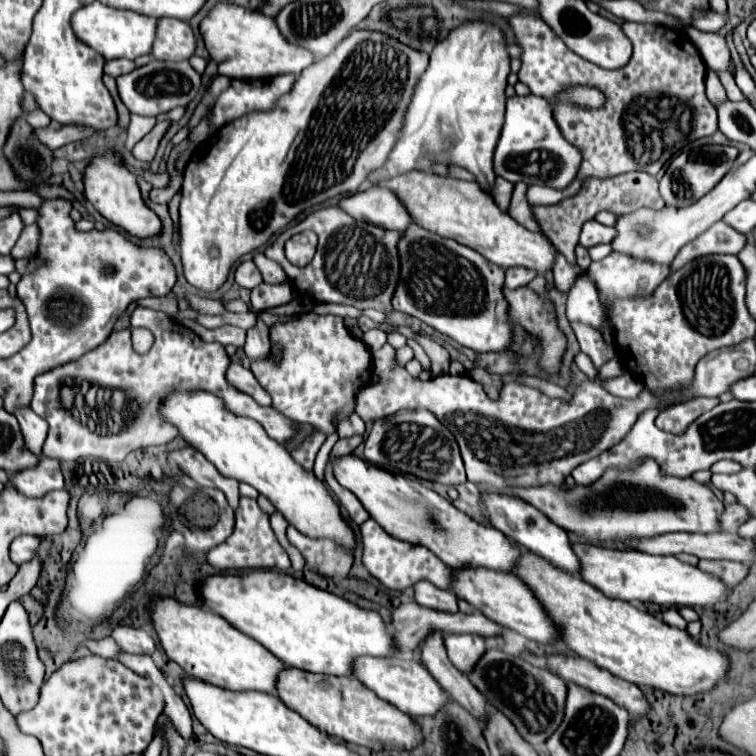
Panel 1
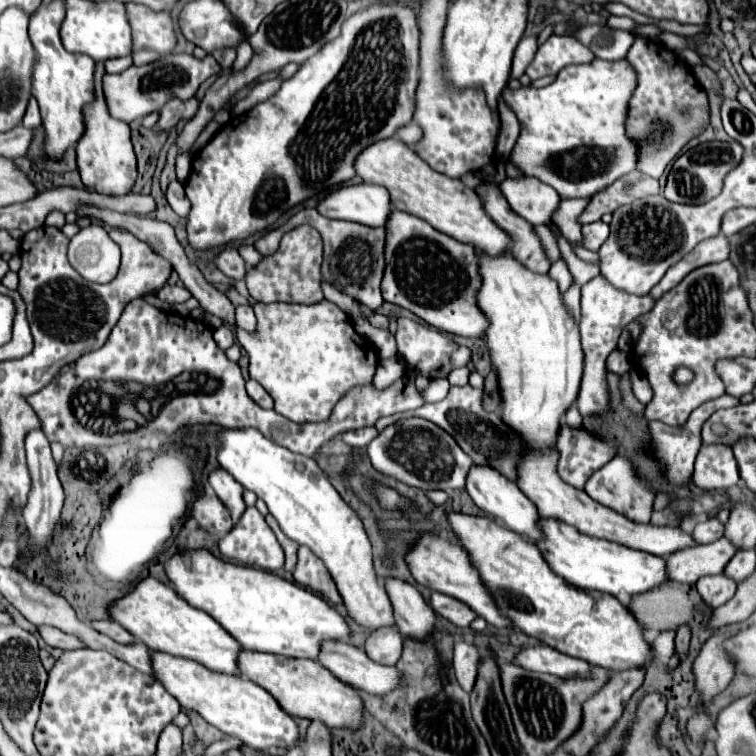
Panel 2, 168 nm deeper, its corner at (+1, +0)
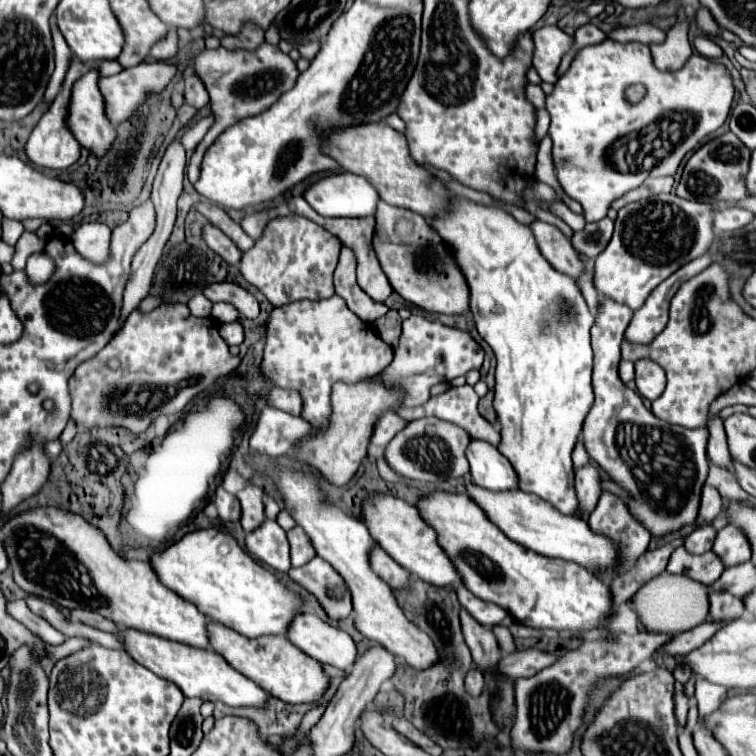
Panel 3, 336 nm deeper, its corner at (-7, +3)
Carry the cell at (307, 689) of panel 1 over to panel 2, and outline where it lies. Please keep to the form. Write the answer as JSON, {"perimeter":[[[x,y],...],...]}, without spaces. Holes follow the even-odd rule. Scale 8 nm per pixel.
{"perimeter":[[[238,652],[238,670],[248,680],[262,686],[290,716],[320,720],[328,728],[350,728],[356,730],[364,722],[364,706],[360,696],[344,682],[340,682],[330,670],[320,666],[316,660],[294,660],[290,656],[274,656],[262,652]]]}

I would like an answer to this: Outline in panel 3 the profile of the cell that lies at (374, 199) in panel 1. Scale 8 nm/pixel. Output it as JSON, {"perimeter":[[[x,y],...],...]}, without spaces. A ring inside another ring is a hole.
{"perimeter":[[[338,173],[314,183],[304,199],[322,217],[374,217],[380,195],[368,179]]]}

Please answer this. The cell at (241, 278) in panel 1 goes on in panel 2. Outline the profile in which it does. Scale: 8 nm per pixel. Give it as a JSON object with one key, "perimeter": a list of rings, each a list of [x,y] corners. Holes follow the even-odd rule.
{"perimeter":[[[226,248],[216,256],[216,266],[234,280],[242,280],[246,276],[246,262],[234,248]]]}

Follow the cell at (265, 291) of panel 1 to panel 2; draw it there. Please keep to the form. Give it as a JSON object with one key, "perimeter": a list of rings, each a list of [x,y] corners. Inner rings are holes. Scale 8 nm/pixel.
{"perimeter":[[[298,226],[282,236],[278,252],[274,256],[262,256],[262,264],[248,268],[244,282],[248,286],[250,296],[256,302],[316,304],[324,298],[320,288],[320,282],[322,282],[320,266],[322,266],[322,238],[318,230],[314,230],[312,226]]]}

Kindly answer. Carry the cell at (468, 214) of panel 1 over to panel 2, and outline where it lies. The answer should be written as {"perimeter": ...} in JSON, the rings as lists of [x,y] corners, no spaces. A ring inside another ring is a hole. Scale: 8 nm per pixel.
{"perimeter":[[[398,138],[370,144],[370,148],[366,148],[362,156],[358,156],[354,168],[364,182],[378,184],[388,190],[392,208],[426,220],[438,232],[444,232],[460,242],[472,244],[474,248],[484,250],[492,256],[510,248],[510,236],[500,230],[490,220],[490,216],[486,216],[486,210],[482,208],[482,202],[474,190],[466,188],[460,180],[434,172],[414,150],[406,148]]]}

